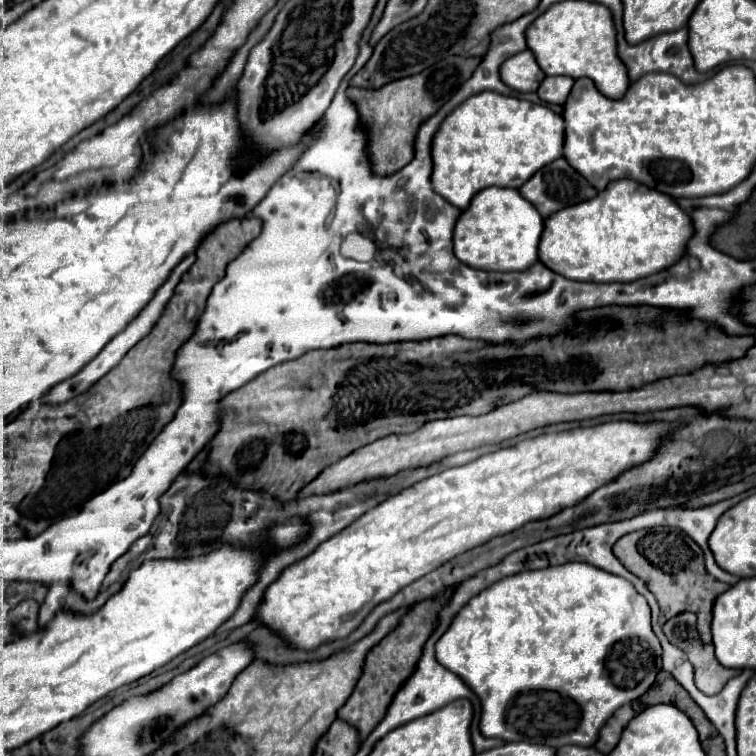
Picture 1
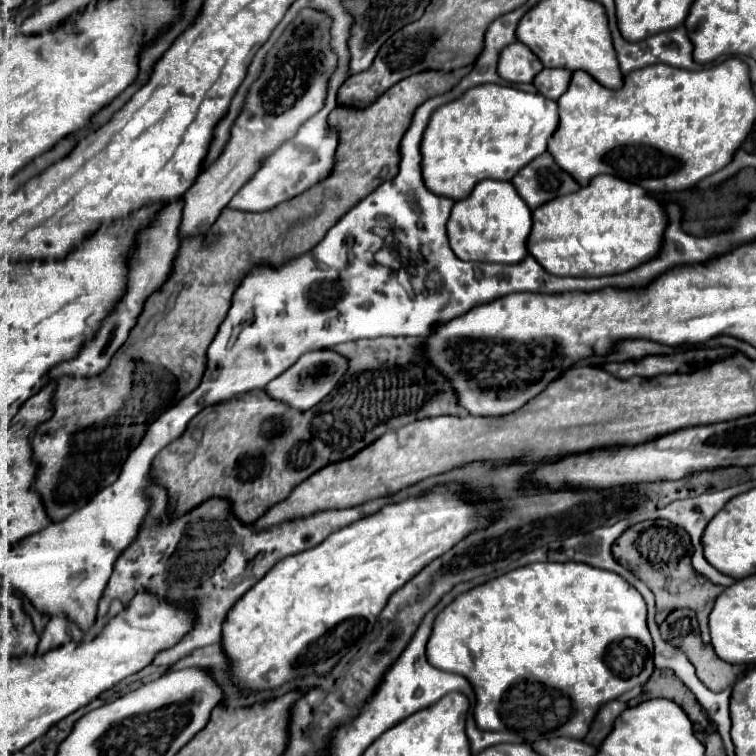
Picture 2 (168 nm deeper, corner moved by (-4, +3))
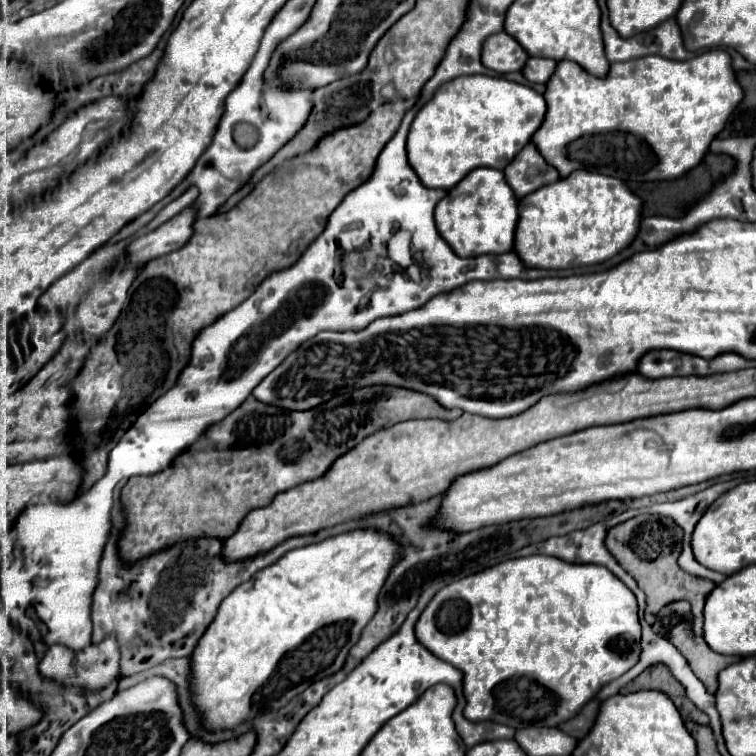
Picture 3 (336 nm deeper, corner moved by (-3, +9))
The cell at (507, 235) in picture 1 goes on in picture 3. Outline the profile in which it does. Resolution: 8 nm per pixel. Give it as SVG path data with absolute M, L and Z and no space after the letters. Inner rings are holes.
M478 167L458 183L458 187L452 187L446 197L436 205L434 221L438 233L444 237L444 241L452 247L452 251L460 257L478 257L484 253L508 253L514 245L514 229L518 221L518 199L510 191L510 185L506 183L502 171L490 167Z

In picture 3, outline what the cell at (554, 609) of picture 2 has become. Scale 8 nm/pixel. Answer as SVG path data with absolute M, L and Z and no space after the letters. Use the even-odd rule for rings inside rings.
M530 555L530 557L502 561L494 567L488 567L474 575L462 577L462 579L452 581L450 585L442 587L432 597L432 601L426 605L422 615L418 617L416 637L436 657L442 657L444 661L454 665L458 671L462 671L464 697L466 697L464 717L468 721L494 721L494 723L502 723L502 725L508 725L514 729L522 729L522 727L530 727L530 725L538 725L538 727L560 725L562 721L574 717L584 707L584 703L590 701L604 685L618 679L630 667L634 667L640 657L640 621L638 621L638 605L636 605L634 593L622 581L618 581L614 575L610 575L610 571L606 571L606 567L566 563L556 557L546 557L546 555Z

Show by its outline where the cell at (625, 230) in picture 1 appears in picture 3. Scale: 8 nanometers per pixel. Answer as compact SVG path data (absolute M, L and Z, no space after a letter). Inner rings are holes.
M572 171L568 177L518 201L514 251L528 267L572 269L602 263L628 247L640 229L642 201L622 179L592 171Z

